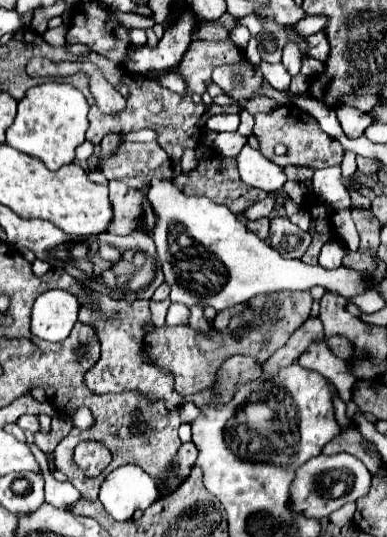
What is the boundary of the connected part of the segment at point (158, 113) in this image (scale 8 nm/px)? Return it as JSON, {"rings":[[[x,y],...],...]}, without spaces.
{"rings":[[[101,59],[101,65],[97,65],[97,69],[103,73],[103,77],[123,95],[123,99],[127,101],[127,107],[115,115],[107,115],[103,113],[95,101],[91,91],[87,89],[87,81],[89,77],[85,73],[75,73],[69,77],[63,77],[61,81],[77,87],[89,101],[91,111],[89,111],[89,129],[87,129],[87,141],[93,145],[99,145],[105,133],[129,133],[129,131],[139,131],[139,129],[153,129],[157,133],[157,141],[159,145],[167,151],[169,159],[177,165],[181,161],[181,155],[185,149],[195,149],[195,143],[199,141],[199,127],[197,127],[201,116],[206,111],[205,105],[195,105],[191,95],[175,95],[171,91],[167,91],[165,87],[161,87],[157,81],[147,79],[147,77],[131,77],[131,73],[123,73],[119,71],[119,65],[113,65],[109,59]]]}

